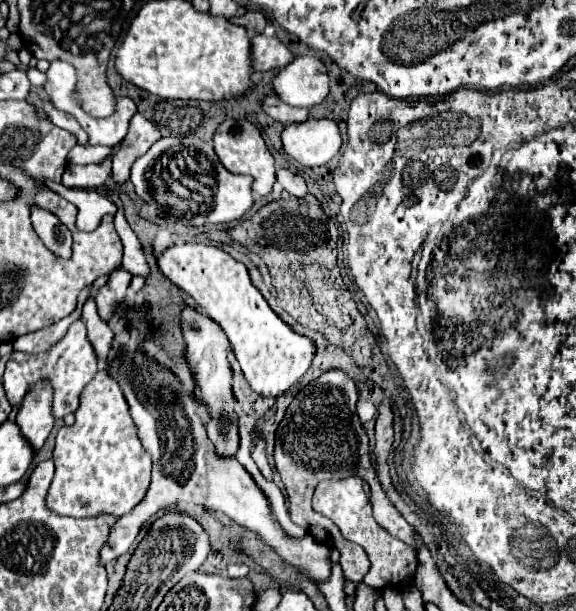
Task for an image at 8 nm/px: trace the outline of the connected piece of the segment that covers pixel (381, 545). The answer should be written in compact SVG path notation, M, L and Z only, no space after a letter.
M344 477L344 479L328 479L328 481L320 481L320 485L316 485L314 497L312 497L312 507L314 511L326 515L328 519L332 519L342 535L348 541L354 541L358 545L364 547L364 551L370 557L370 571L364 577L364 583L368 587L374 589L384 589L388 585L396 585L406 581L410 575L414 575L418 559L416 553L402 543L400 539L392 537L384 527L380 527L374 517L372 517L372 505L370 505L370 487L362 477Z

